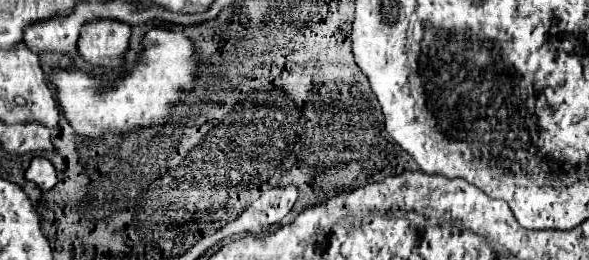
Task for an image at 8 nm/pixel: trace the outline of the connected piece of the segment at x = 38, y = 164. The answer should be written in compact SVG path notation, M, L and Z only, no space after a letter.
M35 157L31 161L31 167L25 171L25 179L35 183L41 191L49 191L57 183L53 165L47 159L41 159L41 157Z

